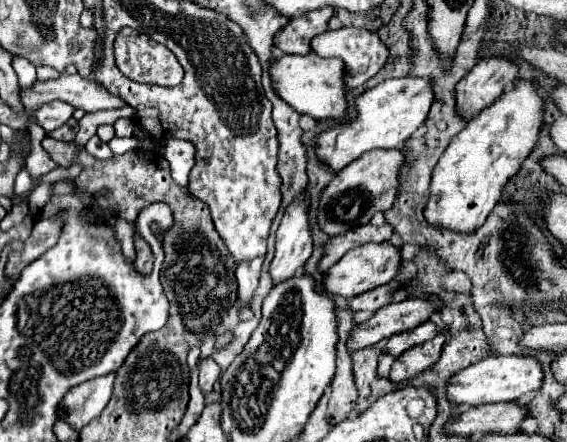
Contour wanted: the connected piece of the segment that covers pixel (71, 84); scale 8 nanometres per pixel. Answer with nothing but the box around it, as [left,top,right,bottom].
[19,74,121,112]

